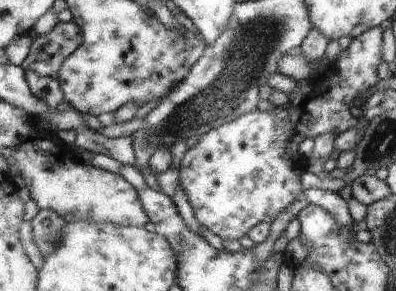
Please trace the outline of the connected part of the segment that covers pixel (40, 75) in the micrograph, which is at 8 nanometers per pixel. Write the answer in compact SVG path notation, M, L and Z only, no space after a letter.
M58 21L49 32L40 37L40 42L36 42L37 46L31 48L27 58L21 64L25 70L26 80L30 84L31 92L35 96L39 96L41 100L45 100L50 110L57 109L65 98L58 79L60 68L65 58L71 56L79 48L81 42L83 42L82 30L77 24L73 21Z

